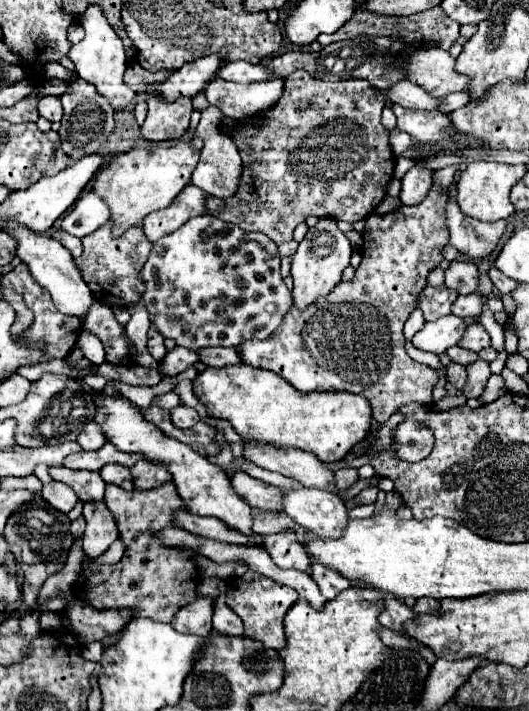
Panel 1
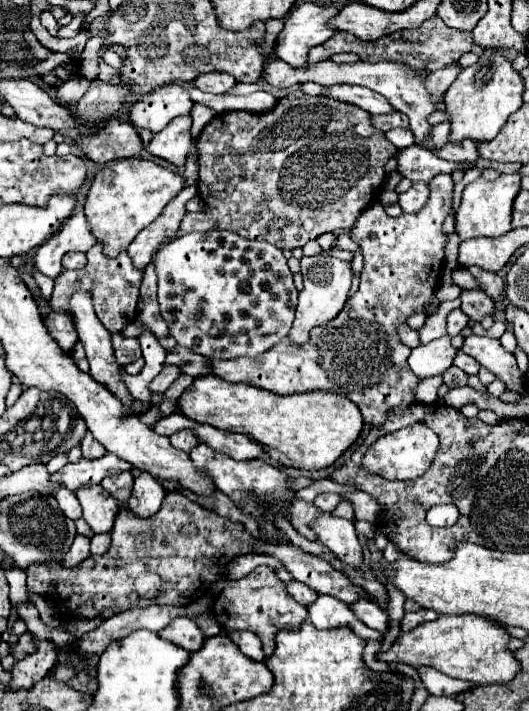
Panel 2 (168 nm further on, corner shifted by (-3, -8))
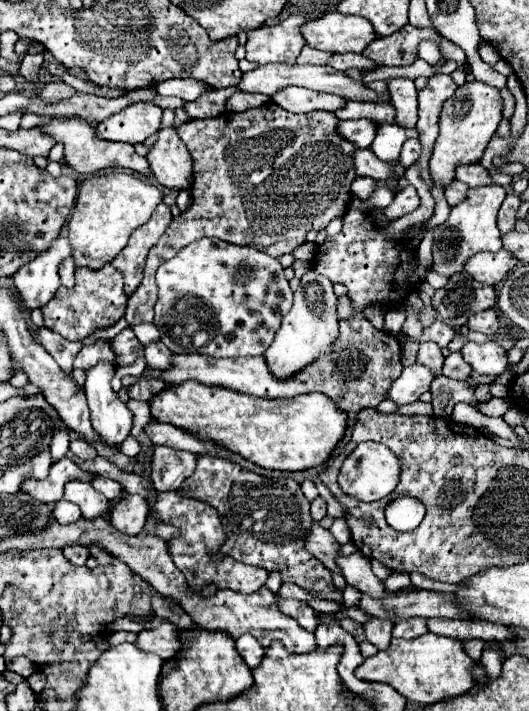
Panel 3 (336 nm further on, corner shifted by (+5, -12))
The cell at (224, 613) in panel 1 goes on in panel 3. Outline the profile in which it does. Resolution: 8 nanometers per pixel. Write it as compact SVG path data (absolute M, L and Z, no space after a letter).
M240 636L236 640L236 648L238 648L240 656L244 658L244 662L248 664L248 668L256 668L264 658L264 648L260 646L260 642L254 636Z

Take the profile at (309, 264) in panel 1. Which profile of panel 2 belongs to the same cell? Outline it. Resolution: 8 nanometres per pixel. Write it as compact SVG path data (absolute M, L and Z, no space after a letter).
M322 252L320 256L304 256L302 260L302 276L304 276L304 290L298 294L298 306L296 306L296 318L292 324L292 330L288 334L290 342L296 346L302 346L308 342L310 330L316 326L326 324L328 320L334 320L340 310L346 304L346 296L352 282L352 272L344 260L332 258L330 254Z

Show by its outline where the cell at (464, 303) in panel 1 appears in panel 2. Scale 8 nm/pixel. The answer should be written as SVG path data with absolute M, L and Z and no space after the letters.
M452 310L448 314L448 320L446 322L448 322L448 334L450 336L456 336L468 324L468 316L462 310Z

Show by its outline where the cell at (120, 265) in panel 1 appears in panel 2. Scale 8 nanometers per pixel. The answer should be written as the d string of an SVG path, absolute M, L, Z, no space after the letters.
M96 244L86 252L88 264L84 270L70 272L64 270L56 282L54 282L54 292L50 296L50 306L58 308L62 312L68 312L68 296L76 292L76 288L84 288L94 302L94 310L98 320L108 328L112 334L126 328L136 320L136 304L138 304L138 290L140 290L140 280L142 280L142 270L136 270L130 256L126 252L118 254L118 258L108 258L102 254L102 244Z

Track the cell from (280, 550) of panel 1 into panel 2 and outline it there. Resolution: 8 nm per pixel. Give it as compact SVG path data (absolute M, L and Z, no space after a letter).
M292 580L290 584L288 584L288 592L302 604L302 606L308 606L308 604L312 604L312 600L316 600L316 596L318 596L318 592L316 590L312 590L312 588L308 588L306 584L300 584L298 580Z

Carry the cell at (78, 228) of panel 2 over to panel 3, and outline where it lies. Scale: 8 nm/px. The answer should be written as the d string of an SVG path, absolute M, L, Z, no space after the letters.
M64 228L60 236L52 240L48 250L40 252L32 262L24 264L16 272L14 288L20 292L20 300L24 300L26 308L42 308L48 300L52 300L52 294L56 294L60 286L58 266L66 256L72 256L72 246Z

